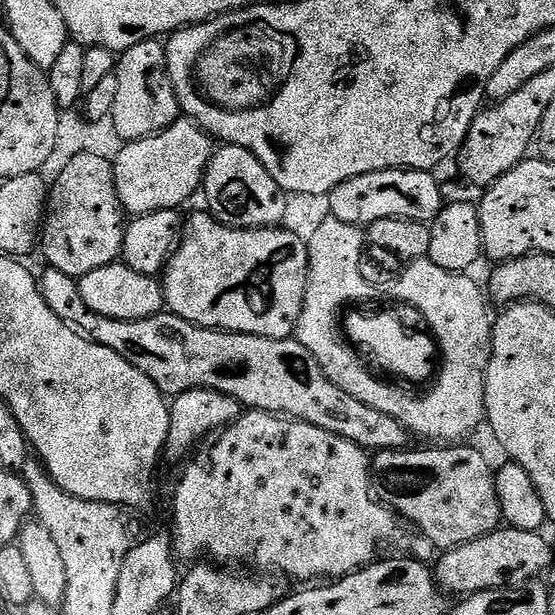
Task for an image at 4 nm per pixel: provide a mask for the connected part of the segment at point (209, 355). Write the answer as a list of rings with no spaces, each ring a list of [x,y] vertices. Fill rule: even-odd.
[[[46,267],[44,271],[45,273],[40,273],[39,283],[43,302],[47,302],[50,310],[59,314],[63,322],[73,325],[82,336],[99,346],[107,346],[107,350],[115,350],[115,354],[143,370],[143,374],[147,374],[147,378],[151,378],[151,382],[155,382],[157,389],[165,393],[166,397],[178,396],[192,388],[210,388],[235,398],[242,409],[271,412],[274,416],[302,420],[311,426],[319,426],[319,430],[331,430],[331,434],[339,434],[339,438],[347,438],[347,442],[355,442],[373,454],[404,449],[408,445],[405,443],[411,440],[411,434],[402,424],[395,422],[395,418],[366,406],[364,402],[359,402],[359,398],[351,398],[347,390],[339,390],[339,386],[335,386],[335,382],[323,374],[319,362],[311,358],[307,346],[303,346],[296,338],[280,340],[255,334],[223,332],[216,328],[201,328],[172,314],[158,314],[146,320],[112,320],[103,314],[95,314],[95,310],[83,302],[78,281],[74,277],[51,267]]]

